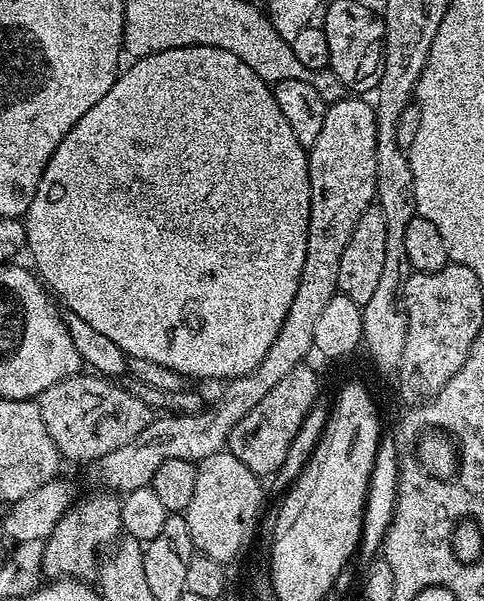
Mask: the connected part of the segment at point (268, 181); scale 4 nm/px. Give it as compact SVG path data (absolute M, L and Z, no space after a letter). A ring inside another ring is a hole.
M195 44L193 48L175 48L155 52L149 56L133 59L131 63L132 65L128 69L125 67L117 75L114 86L110 86L110 90L106 90L102 102L90 106L90 110L86 110L86 114L82 114L82 118L78 118L78 122L72 127L70 134L66 134L66 138L62 138L62 142L58 142L58 150L54 150L46 170L42 174L42 182L38 182L38 194L34 194L34 202L30 202L28 214L22 220L27 240L26 252L32 255L32 260L36 263L35 271L41 281L50 289L51 295L65 309L68 307L67 311L71 315L82 318L82 322L90 322L90 326L94 326L94 330L106 334L106 338L110 338L110 342L115 342L129 358L150 358L150 362L158 362L158 366L166 366L185 378L197 376L200 380L227 382L236 380L240 376L249 376L258 366L258 362L262 362L262 358L266 358L266 350L270 350L270 346L274 346L274 338L278 338L278 330L282 330L282 322L286 322L290 302L294 302L294 294L298 294L302 262L306 262L306 238L308 237L308 215L310 214L307 151L298 142L298 138L294 138L294 130L290 130L290 122L286 122L286 114L282 114L282 110L278 110L278 102L274 98L271 87L265 84L262 78L258 78L258 74L254 74L254 70L250 70L250 66L246 66L246 62L242 62L234 54L230 54L226 50Z

